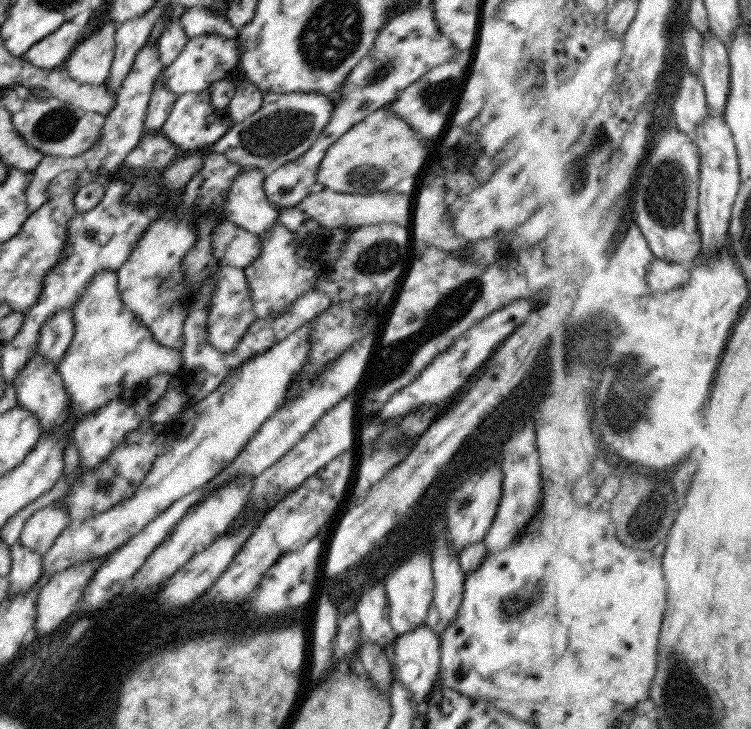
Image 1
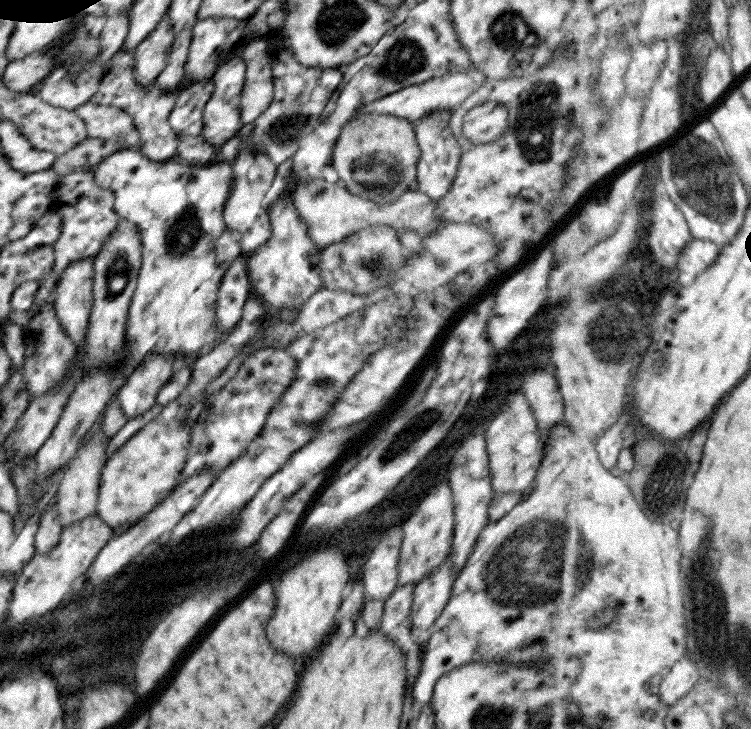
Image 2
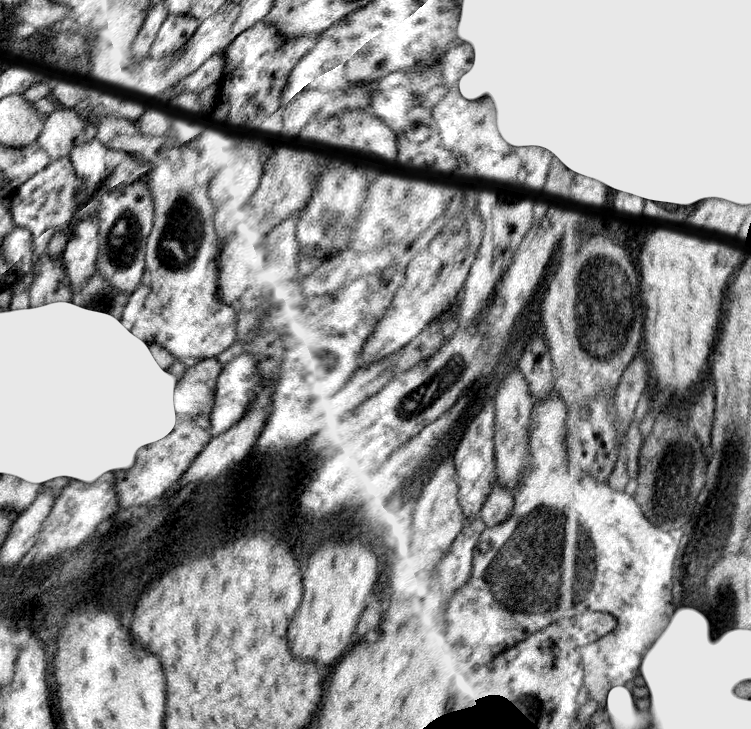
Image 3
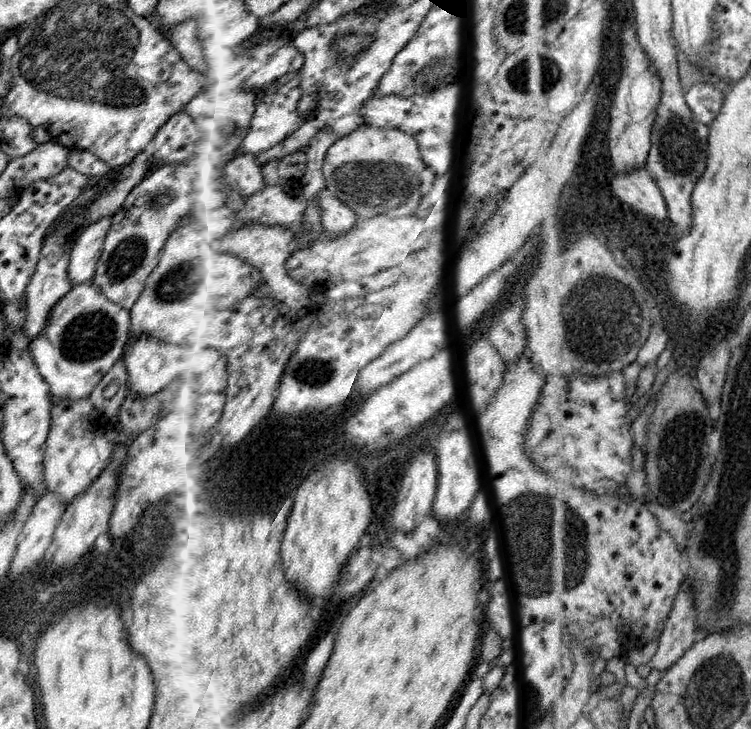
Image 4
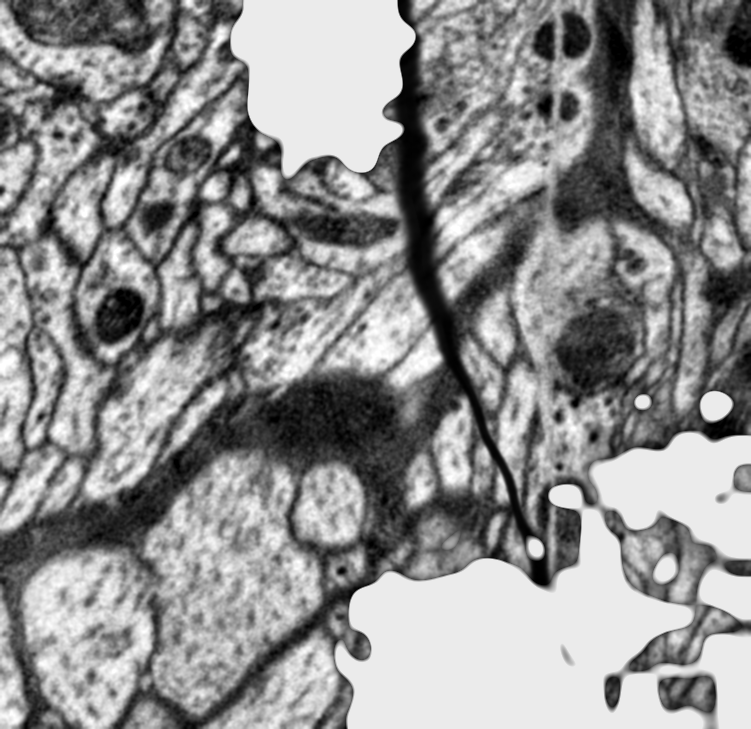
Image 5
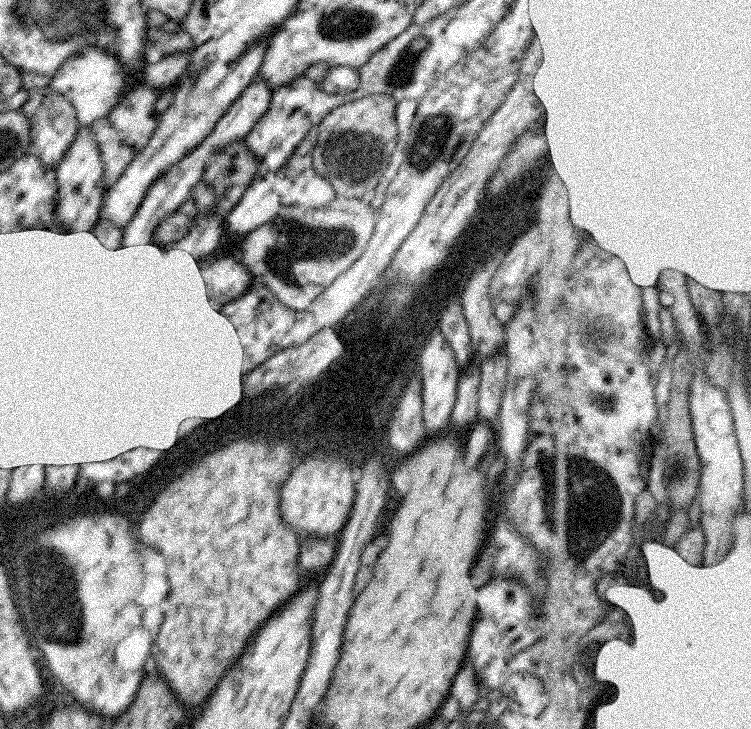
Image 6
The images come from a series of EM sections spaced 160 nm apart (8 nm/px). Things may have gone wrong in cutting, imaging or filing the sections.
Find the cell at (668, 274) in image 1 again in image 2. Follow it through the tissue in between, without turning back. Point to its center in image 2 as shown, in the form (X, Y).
(701, 255)

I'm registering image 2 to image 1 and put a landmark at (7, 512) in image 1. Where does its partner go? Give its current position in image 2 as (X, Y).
(6, 525)

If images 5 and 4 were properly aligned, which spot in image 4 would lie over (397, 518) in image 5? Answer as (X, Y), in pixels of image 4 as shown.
(402, 483)

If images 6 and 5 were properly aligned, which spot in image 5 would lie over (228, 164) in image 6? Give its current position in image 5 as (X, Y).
(243, 130)

